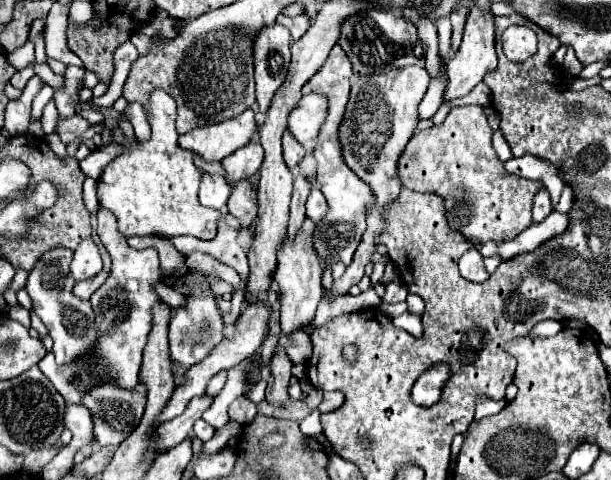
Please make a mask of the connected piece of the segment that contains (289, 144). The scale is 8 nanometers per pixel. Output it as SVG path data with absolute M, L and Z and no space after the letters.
M288 131L282 137L282 147L284 147L284 161L290 169L294 169L306 155L304 147L296 139L292 139L292 133L288 133Z

